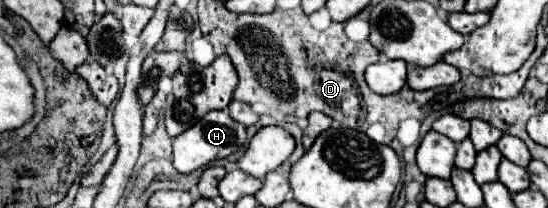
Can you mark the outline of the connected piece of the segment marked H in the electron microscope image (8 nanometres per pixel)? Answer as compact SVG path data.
M214 110L214 112L208 112L192 128L188 128L188 132L182 132L180 136L176 136L176 140L174 140L174 166L178 172L190 174L198 168L208 166L210 162L214 162L218 158L228 158L230 154L244 148L246 142L248 142L246 126L236 122L234 118L230 118L226 112Z

